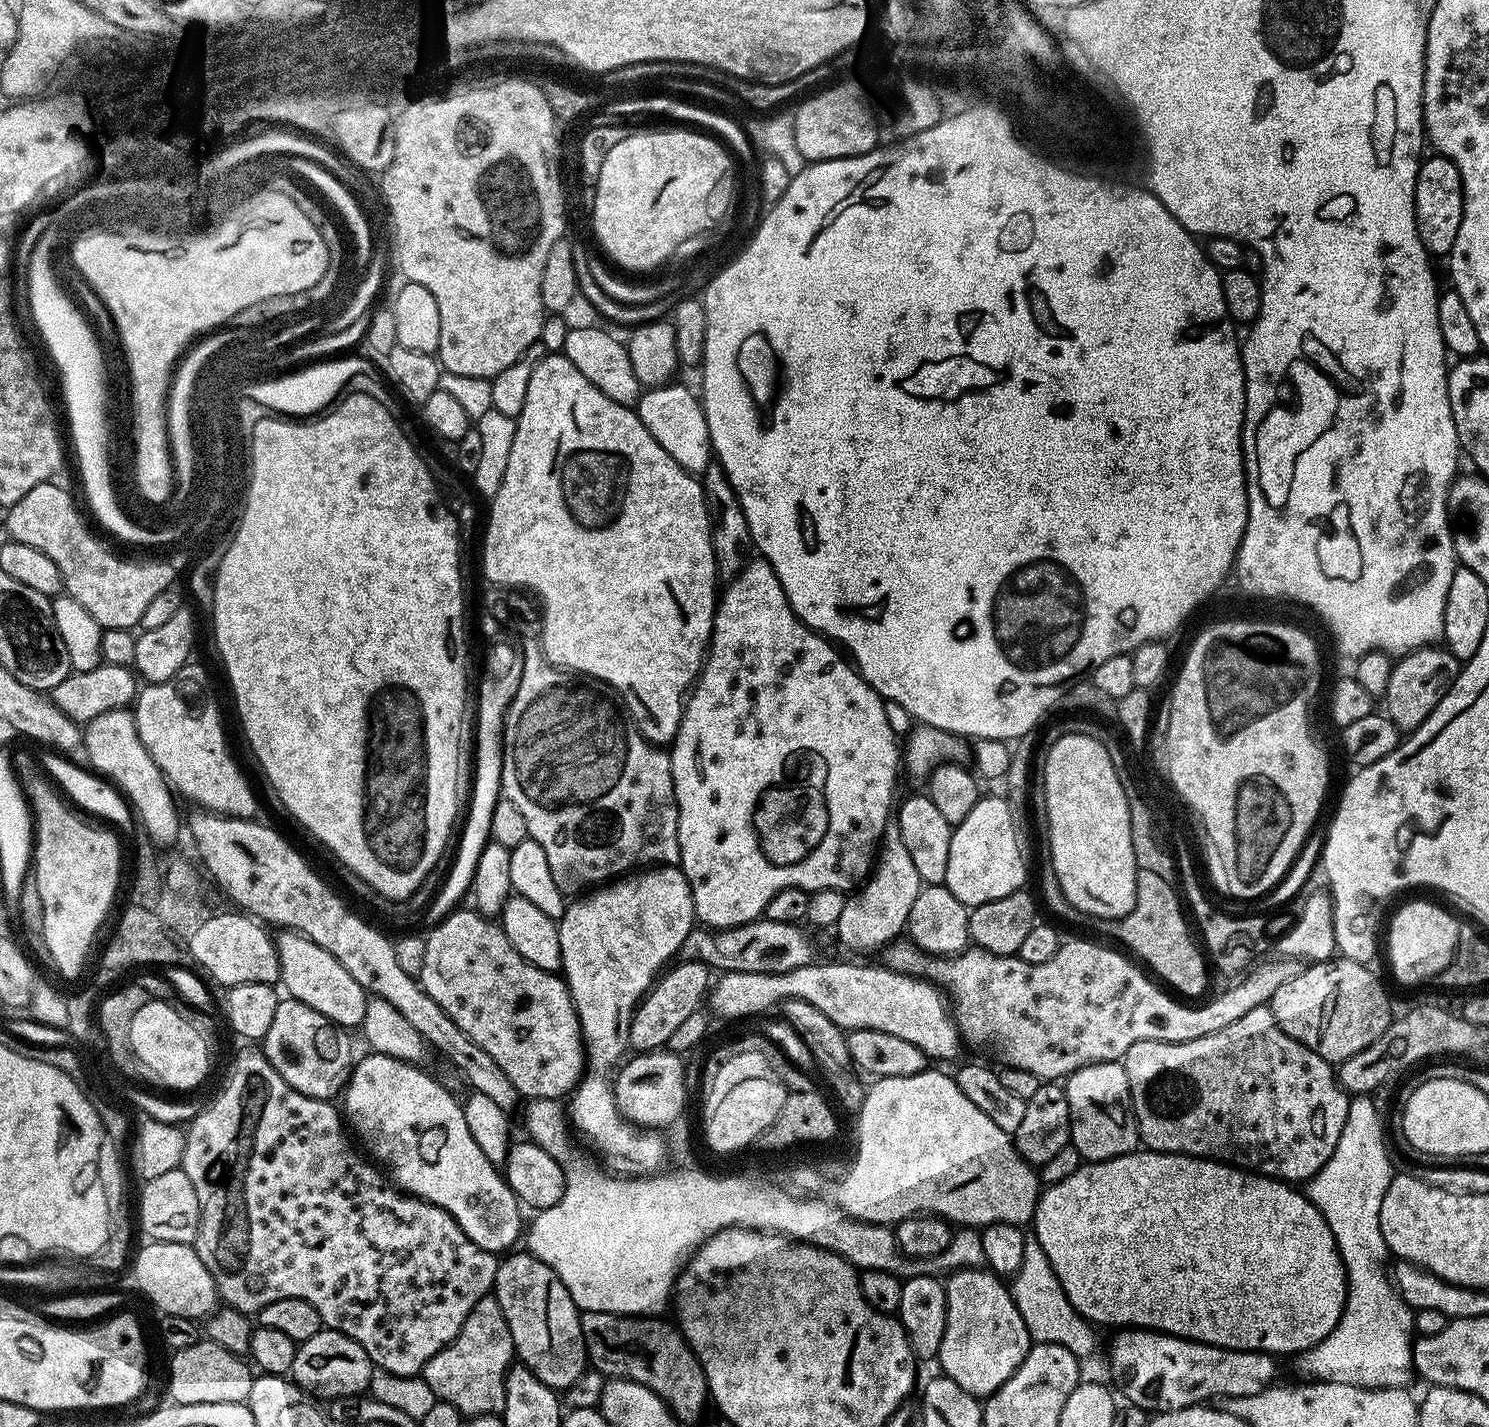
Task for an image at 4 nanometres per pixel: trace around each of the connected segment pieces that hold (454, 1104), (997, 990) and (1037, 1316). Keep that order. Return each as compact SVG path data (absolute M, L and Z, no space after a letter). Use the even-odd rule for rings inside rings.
M381 1052L367 1055L355 1061L348 1086L342 1093L342 1112L350 1128L352 1123L351 1131L356 1131L364 1139L365 1146L372 1151L371 1159L386 1169L395 1187L407 1195L418 1196L421 1200L446 1210L454 1218L454 1222L462 1226L466 1238L482 1246L482 1250L507 1253L513 1247L511 1244L522 1236L522 1205L501 1169L486 1158L481 1147L474 1142L474 1137L466 1126L461 1101L456 1101L430 1073L423 1072L415 1063L383 1056Z
M1065 939L1054 958L1041 964L1026 962L1019 955L990 954L985 948L975 946L967 947L960 955L941 958L921 952L911 942L900 943L893 942L883 949L883 963L895 972L923 978L943 989L950 1001L956 1029L960 1031L965 1045L996 1048L1007 1067L1030 1070L1030 1074L1040 1077L1044 1082L1063 1081L1074 1070L1087 1064L1123 1061L1130 1046L1139 1040L1190 1042L1194 1038L1206 1038L1206 1034L1214 1034L1214 1030L1223 1030L1225 1026L1230 1026L1230 1022L1238 1022L1238 1018L1243 1018L1250 1010L1271 1005L1274 990L1278 990L1282 982L1298 978L1305 967L1298 960L1276 958L1273 964L1264 964L1257 972L1249 971L1240 978L1245 980L1238 981L1233 988L1217 996L1209 995L1203 1002L1192 1003L1180 998L1171 1000L1167 996L1169 993L1151 975L1144 976L1145 969L1139 963L1133 962L1123 951L1120 953L1112 948L1103 948L1092 940Z
M1025 1235L1024 1241L1026 1242L1024 1265L1011 1277L1010 1291L1013 1302L1018 1306L1026 1322L1029 1341L1066 1346L1066 1350L1070 1350L1077 1358L1094 1355L1097 1329L1085 1320L1078 1310L1074 1310L1070 1298L1066 1298L1062 1282L1058 1282L1050 1266L1050 1258L1046 1258L1036 1235Z

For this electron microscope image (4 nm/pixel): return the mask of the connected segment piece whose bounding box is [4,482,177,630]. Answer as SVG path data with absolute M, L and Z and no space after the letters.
M56 482L39 484L18 502L7 509L8 517L4 524L8 527L7 535L11 539L22 542L26 546L34 546L34 550L42 550L64 579L67 595L73 596L94 618L100 627L135 629L139 625L142 614L146 614L146 606L158 594L177 582L176 568L164 560L152 560L149 564L131 564L128 560L119 560L112 552L107 552L96 541L96 536L84 525L72 496Z

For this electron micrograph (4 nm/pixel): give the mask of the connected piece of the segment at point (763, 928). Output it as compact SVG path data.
M763 918L752 920L737 928L722 928L709 930L703 926L693 927L690 934L682 942L678 953L681 961L696 960L700 964L707 964L709 969L717 973L741 972L742 974L786 974L790 970L798 970L798 966L813 963L812 940L803 932L803 927L787 924L786 922L770 922Z

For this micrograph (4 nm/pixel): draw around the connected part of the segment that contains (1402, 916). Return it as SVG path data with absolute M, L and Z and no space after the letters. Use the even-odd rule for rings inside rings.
M1412 900L1409 904L1404 904L1400 909L1397 910L1396 913L1392 916L1392 925L1387 925L1386 928L1386 936L1388 932L1388 964L1392 967L1392 976L1397 980L1400 984L1420 984L1423 980L1431 981L1436 975L1439 974L1442 970L1446 970L1446 966L1452 961L1452 956L1456 952L1456 944L1460 940L1460 930L1461 925L1459 923L1456 924L1456 920L1451 916L1450 913L1447 912L1444 908L1439 908L1436 904L1427 904L1424 900Z

